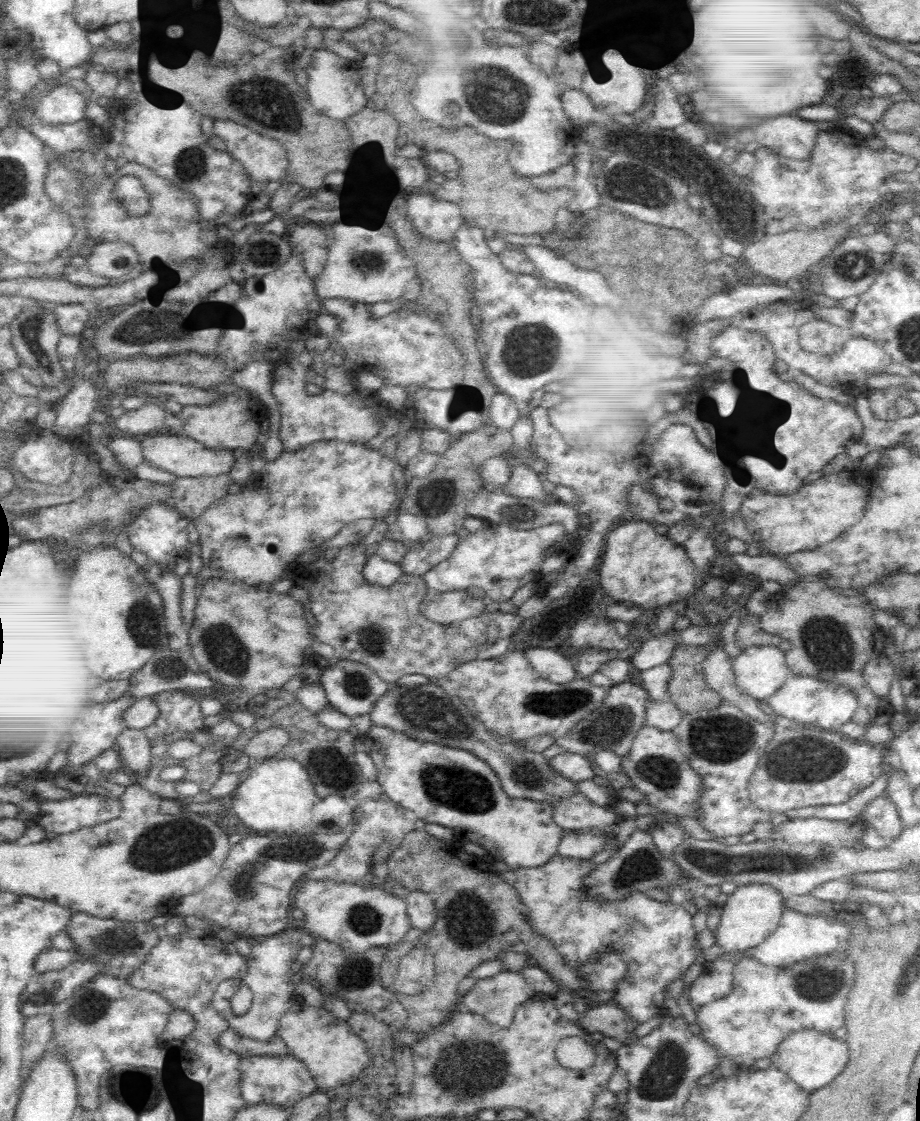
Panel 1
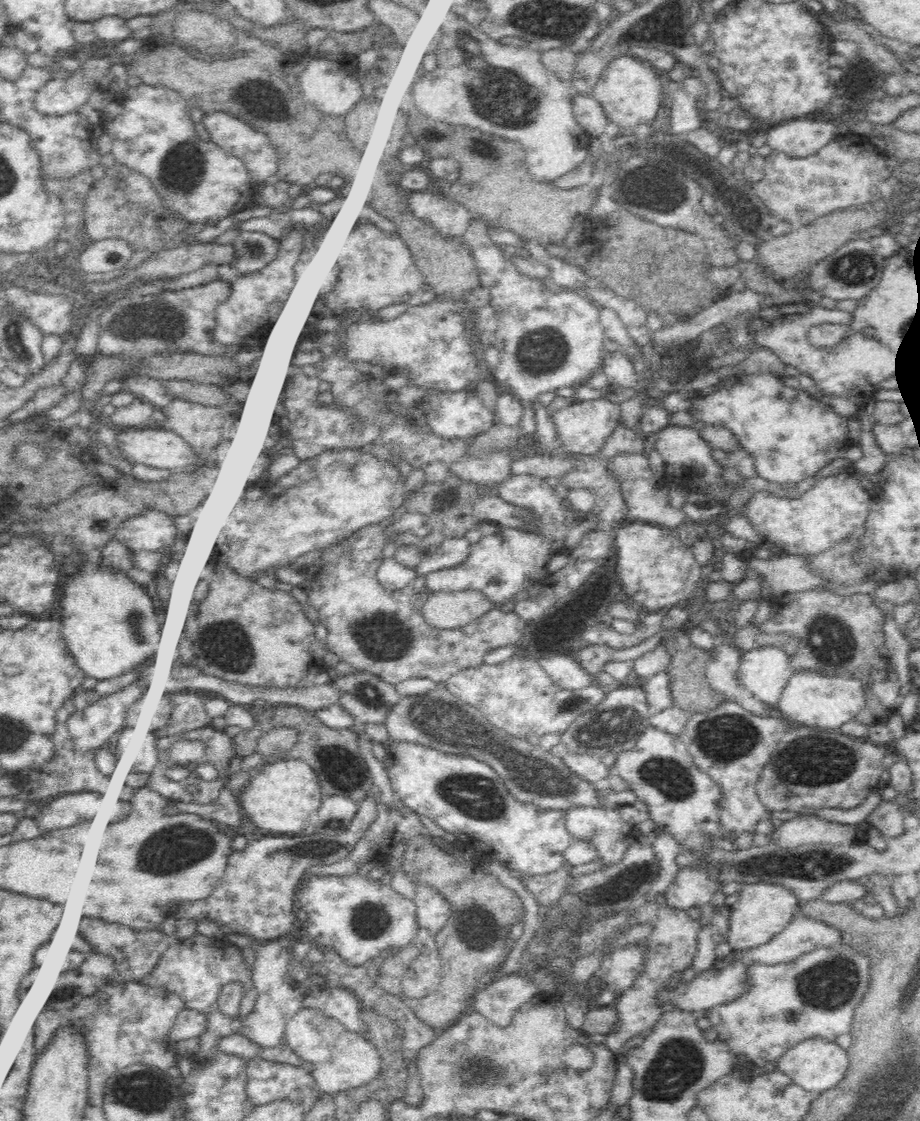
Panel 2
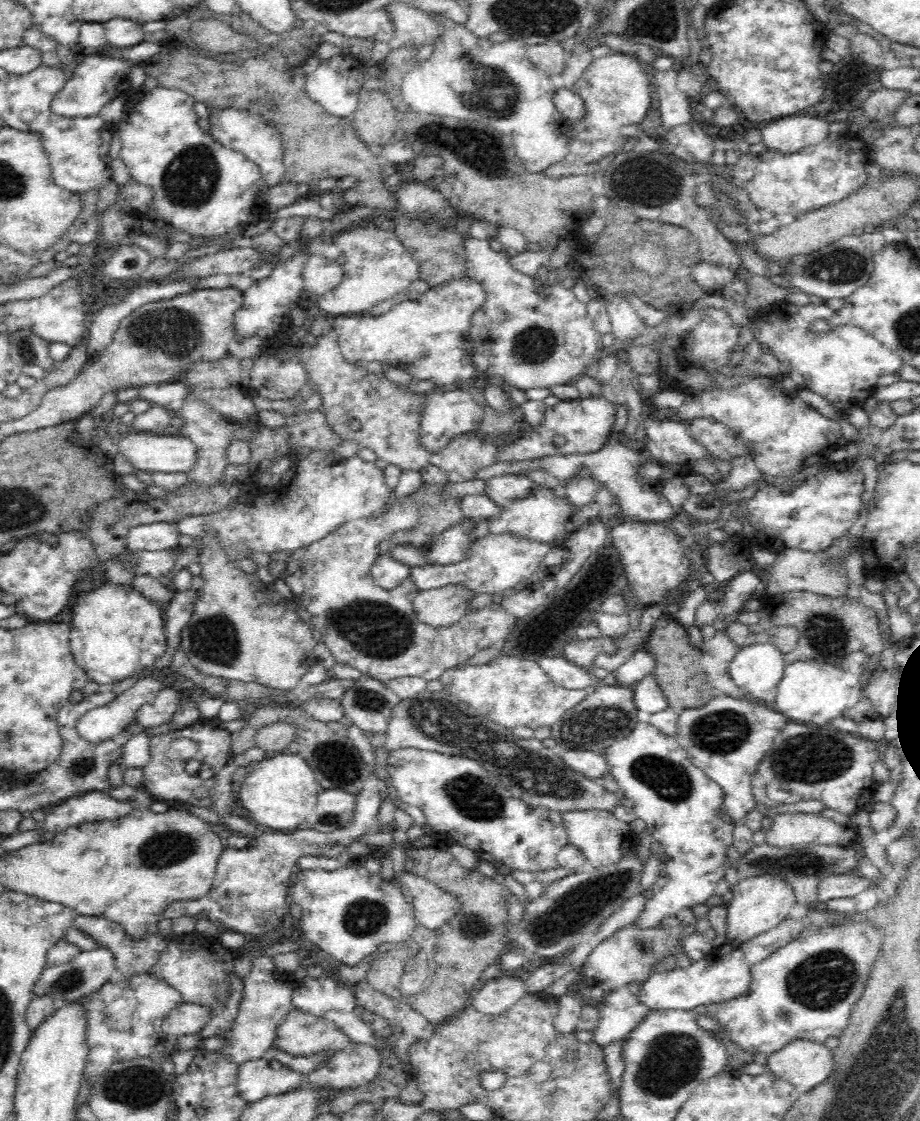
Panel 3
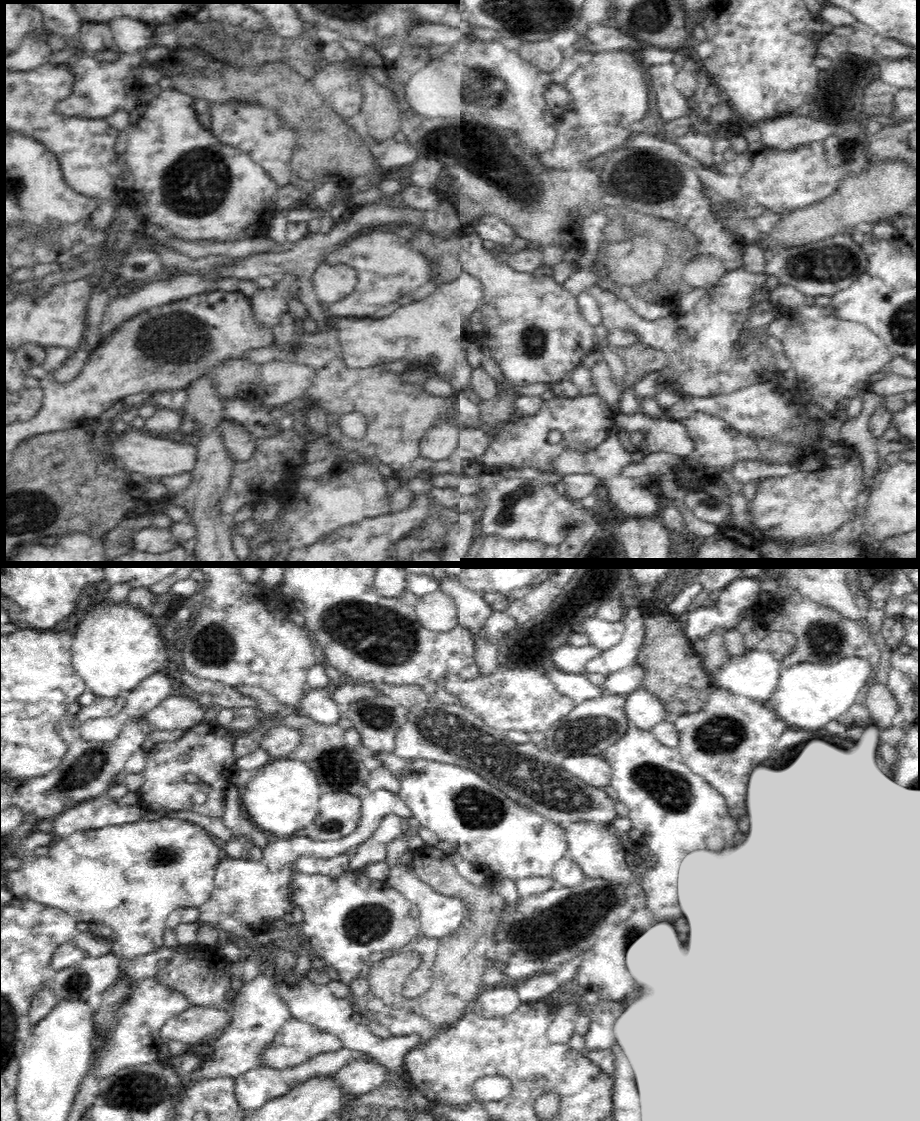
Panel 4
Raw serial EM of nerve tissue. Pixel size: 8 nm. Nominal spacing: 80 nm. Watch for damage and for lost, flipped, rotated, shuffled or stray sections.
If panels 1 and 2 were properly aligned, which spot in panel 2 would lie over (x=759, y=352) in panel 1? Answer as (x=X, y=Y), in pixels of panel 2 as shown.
(x=765, y=355)

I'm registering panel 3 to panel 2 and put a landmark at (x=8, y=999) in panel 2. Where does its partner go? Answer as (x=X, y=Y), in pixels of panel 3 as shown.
(x=16, y=1002)

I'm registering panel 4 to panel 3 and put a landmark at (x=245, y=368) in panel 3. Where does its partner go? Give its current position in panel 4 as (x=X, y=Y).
(x=251, y=371)

